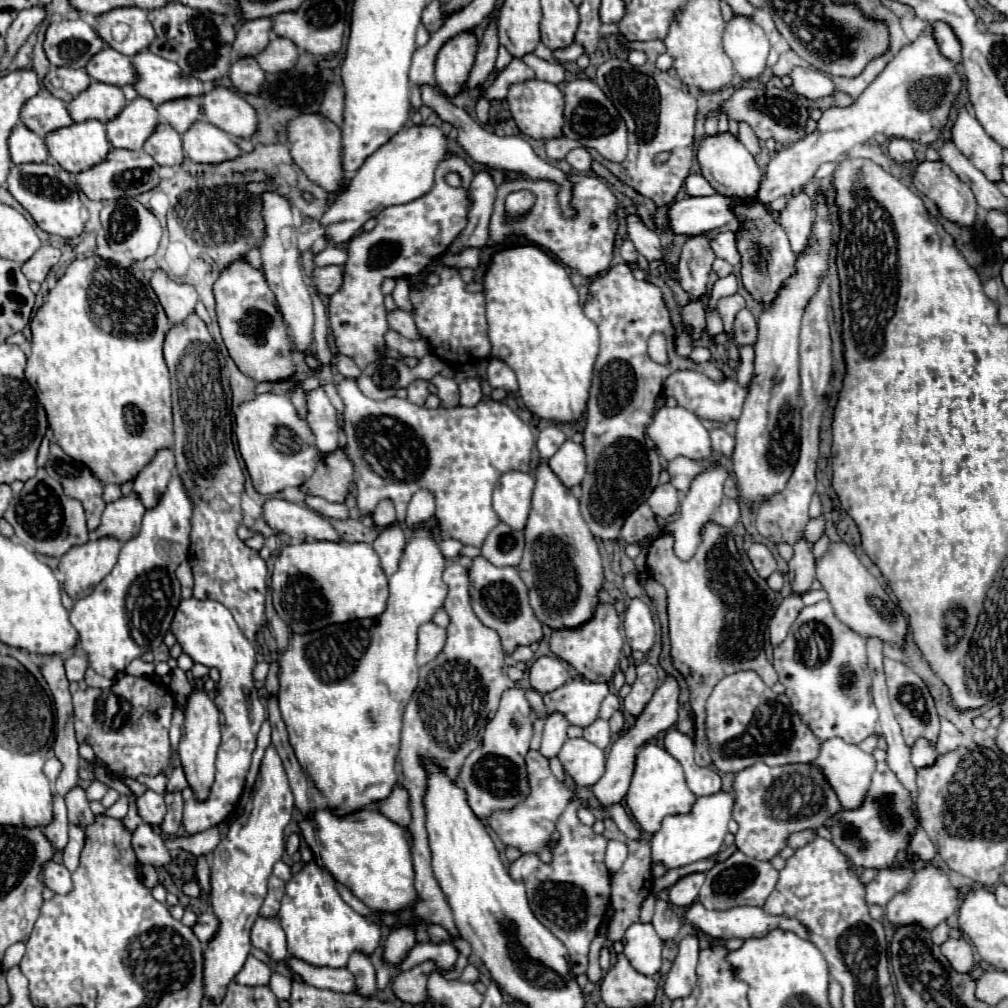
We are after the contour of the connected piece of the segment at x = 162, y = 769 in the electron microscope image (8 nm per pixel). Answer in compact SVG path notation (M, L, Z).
M126 674L118 684L110 688L90 688L84 680L70 682L70 694L74 698L74 726L76 726L76 738L86 738L86 742L94 748L96 756L106 764L106 768L116 778L138 778L142 774L146 776L158 776L164 774L168 778L166 792L182 792L186 788L186 778L180 766L170 766L170 754L172 746L168 740L168 730L172 722L172 710L174 710L174 698L172 694L158 686L156 682L148 678L138 678Z

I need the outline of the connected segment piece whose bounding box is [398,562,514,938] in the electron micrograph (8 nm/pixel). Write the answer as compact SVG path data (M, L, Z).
M450 562L442 574L448 584L448 596L444 600L444 610L450 616L448 638L444 650L426 666L420 668L420 682L414 690L412 700L404 712L404 728L402 728L402 744L400 744L400 772L402 786L410 796L412 820L408 832L412 836L412 860L416 880L414 886L418 890L420 900L414 906L414 914L418 920L428 920L432 924L440 924L452 938L458 938L458 928L452 920L450 906L446 902L444 892L438 886L438 880L432 872L430 864L430 848L428 834L424 828L426 810L424 810L424 794L428 786L428 770L426 760L434 766L440 766L444 774L456 782L460 768L468 754L482 744L482 730L486 722L496 714L500 696L504 690L514 686L514 682L506 676L504 650L500 644L500 634L488 626L484 626L470 606L468 596L468 570L458 562Z

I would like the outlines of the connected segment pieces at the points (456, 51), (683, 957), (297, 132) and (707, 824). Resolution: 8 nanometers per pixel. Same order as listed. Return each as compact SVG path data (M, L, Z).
M462 32L448 40L436 58L436 84L448 96L454 98L466 86L468 74L476 56L476 38L470 32Z
M690 934L680 942L678 956L664 980L664 994L670 1000L686 998L692 994L692 988L696 984L696 964L698 964L698 938Z
M302 114L302 118L294 118L288 126L288 142L294 164L318 186L326 192L338 192L344 184L344 170L342 170L342 134L340 128L322 118L322 114Z
M720 790L710 796L698 796L688 814L666 816L662 822L662 828L654 834L650 842L652 860L664 862L668 868L678 868L690 862L704 860L712 856L714 852L718 852L728 832L728 822L732 818L732 806L734 806L734 794Z

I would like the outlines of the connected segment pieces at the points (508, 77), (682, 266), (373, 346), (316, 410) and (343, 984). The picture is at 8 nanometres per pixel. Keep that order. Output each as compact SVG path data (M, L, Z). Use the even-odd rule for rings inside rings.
M514 58L514 60L506 66L506 70L496 78L496 82L486 90L486 98L490 100L490 94L504 94L504 98L506 98L508 88L510 88L512 84L526 82L526 80L530 80L530 78L534 78L534 70L532 70L530 66L526 66L522 60L516 60L516 58Z
M694 236L684 244L678 262L678 272L680 286L684 288L684 292L690 294L692 300L698 300L706 294L712 262L714 252L710 250L710 240L706 236Z
M450 156L438 166L434 188L418 200L402 206L388 206L378 214L378 224L370 232L360 232L348 242L348 260L342 266L342 286L330 296L330 328L336 338L340 354L352 358L360 368L384 358L378 354L386 346L384 334L388 332L388 318L384 308L382 282L386 278L410 278L418 274L426 264L446 252L450 242L466 226L466 186L470 184L472 168L458 156ZM456 172L462 180L460 188L452 188L442 176Z
M316 388L310 392L306 402L306 420L316 436L316 448L322 454L330 454L338 450L338 422L336 410L330 404L324 388Z
M286 958L284 960L306 984L316 986L316 988L326 988L342 994L352 994L356 992L356 980L354 974L348 968L318 968L310 966L302 960L296 958Z

